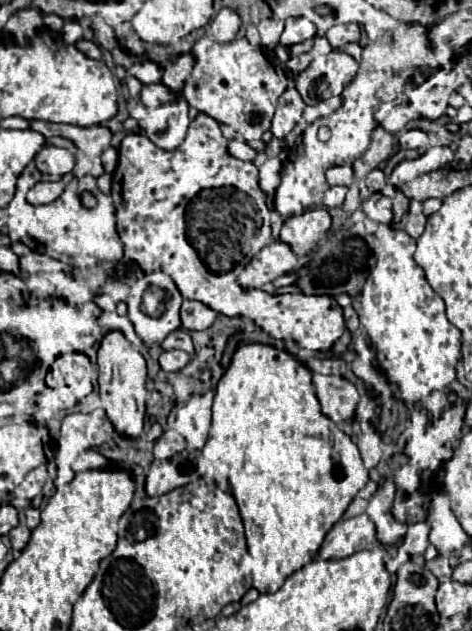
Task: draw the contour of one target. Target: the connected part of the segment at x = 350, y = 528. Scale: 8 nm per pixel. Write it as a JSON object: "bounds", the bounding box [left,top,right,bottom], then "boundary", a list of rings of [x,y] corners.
{"bounds":[320,516,378,558],"boundary":[[[354,516],[354,518],[342,518],[338,520],[332,530],[328,532],[328,536],[324,538],[322,546],[320,546],[320,556],[324,558],[346,558],[346,556],[352,556],[354,552],[360,552],[360,550],[366,550],[366,548],[372,548],[374,542],[378,544],[378,540],[374,538],[374,524],[368,516]]]}

